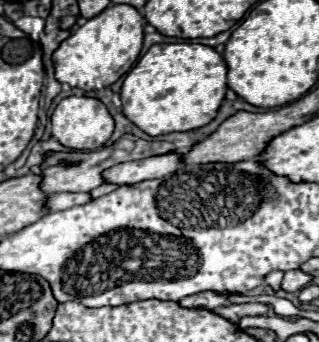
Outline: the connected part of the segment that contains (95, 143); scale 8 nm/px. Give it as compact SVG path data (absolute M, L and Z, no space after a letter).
M66 97L62 99L52 115L52 135L56 141L74 151L94 151L102 147L114 131L114 119L108 113L106 105L92 97Z

